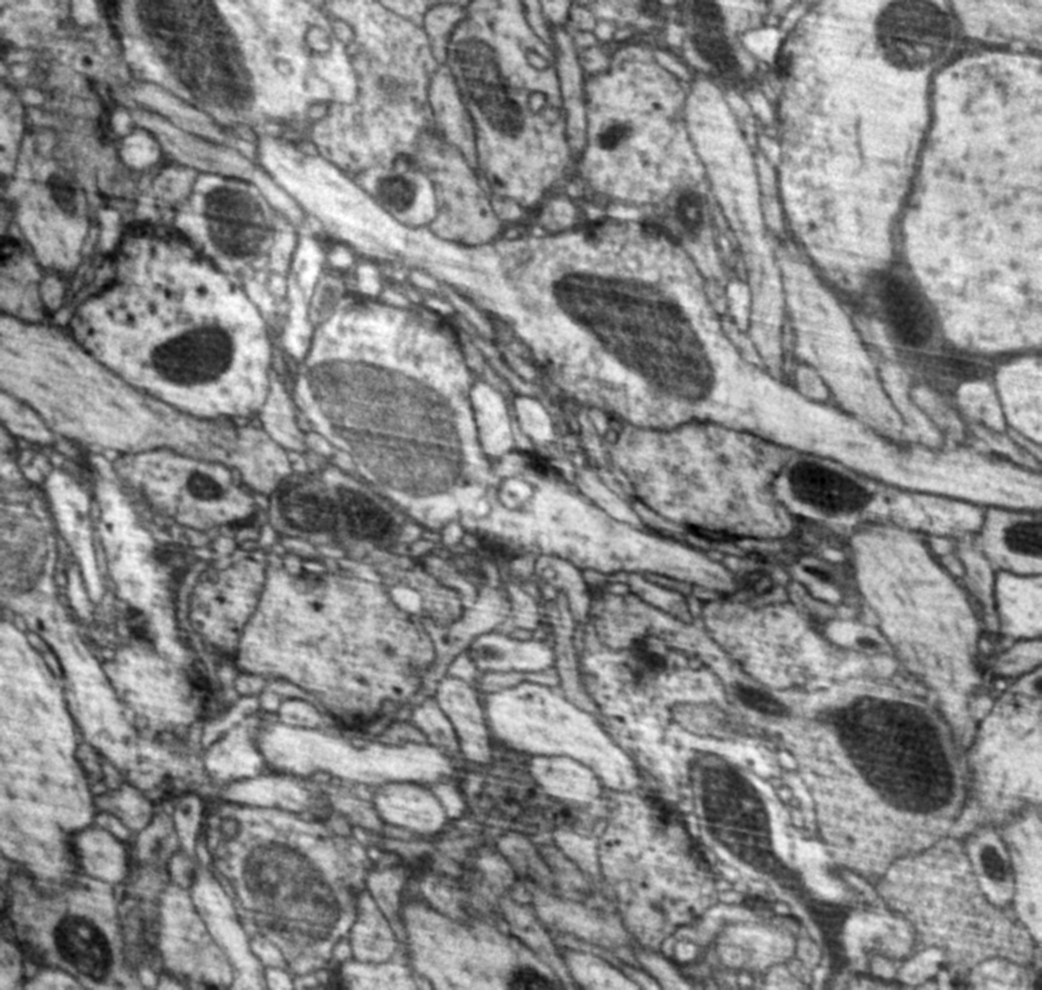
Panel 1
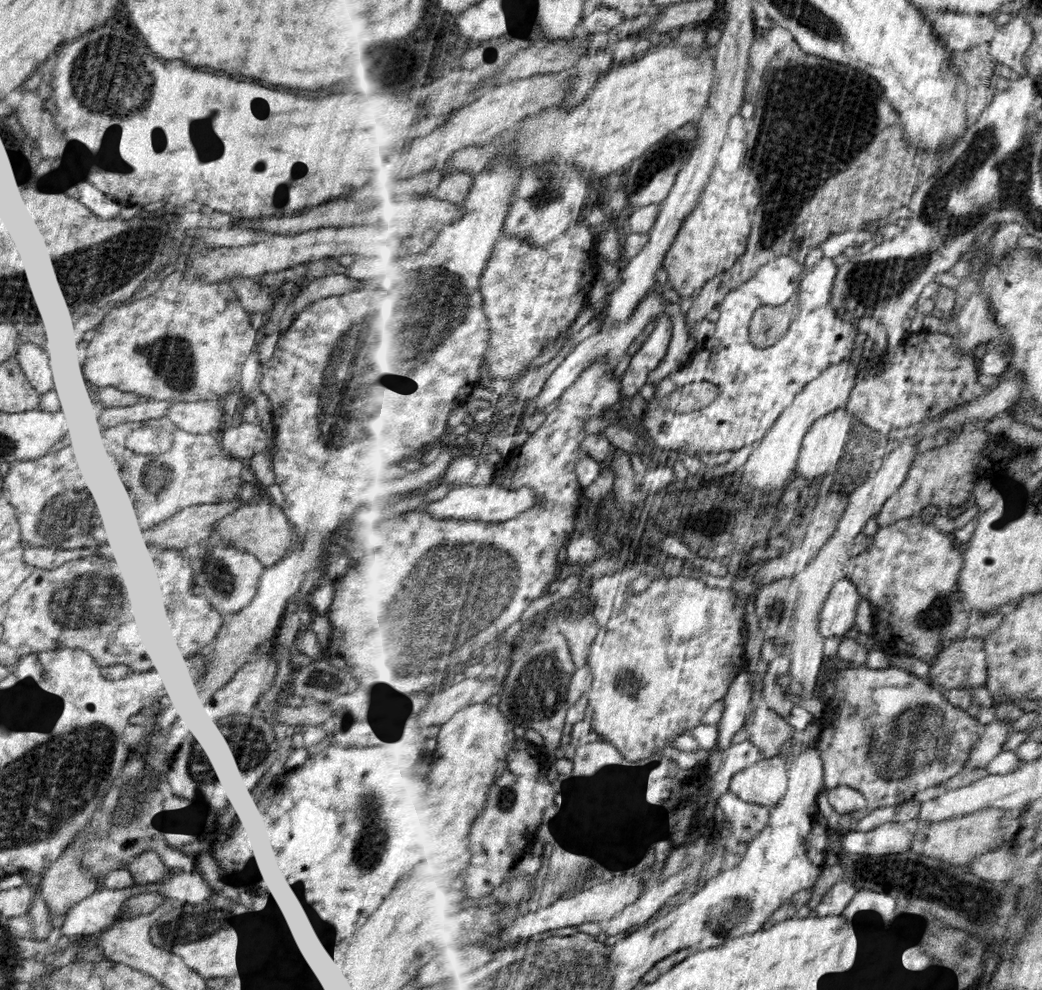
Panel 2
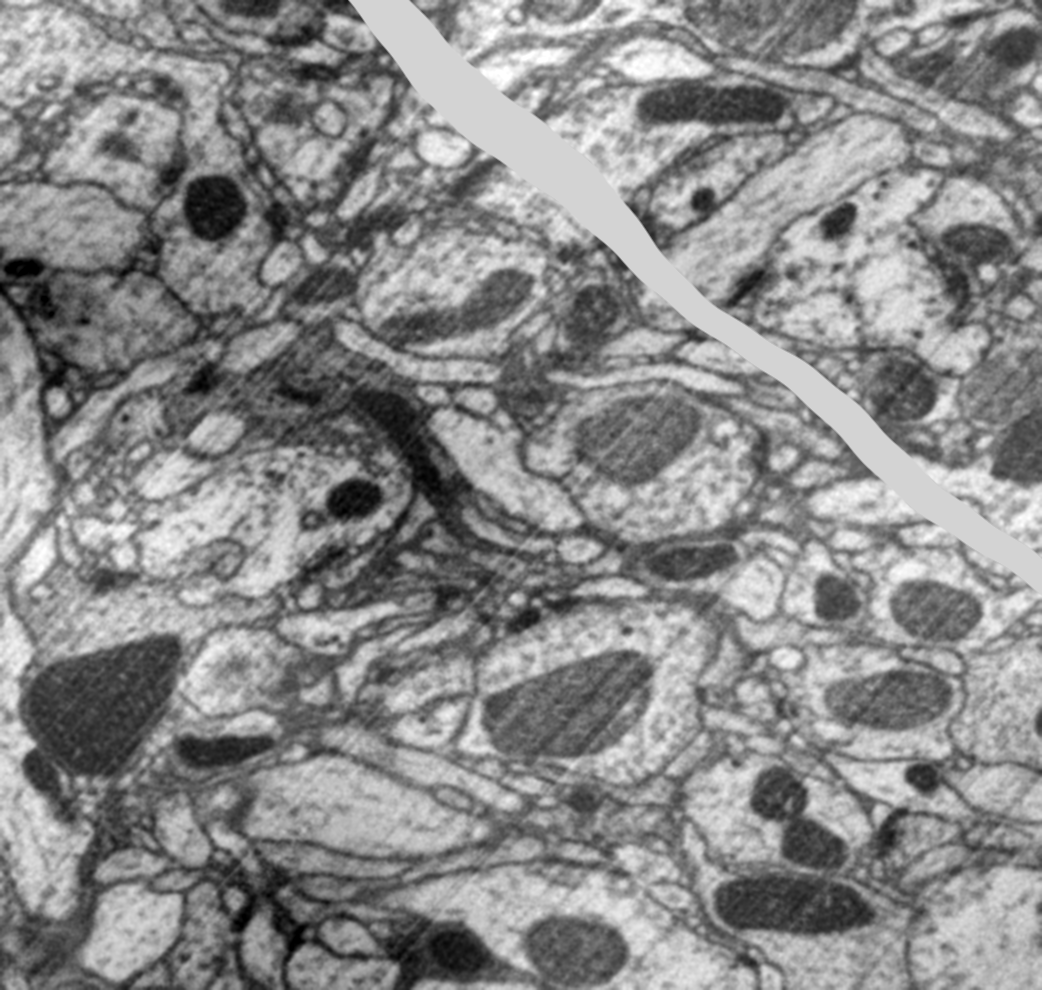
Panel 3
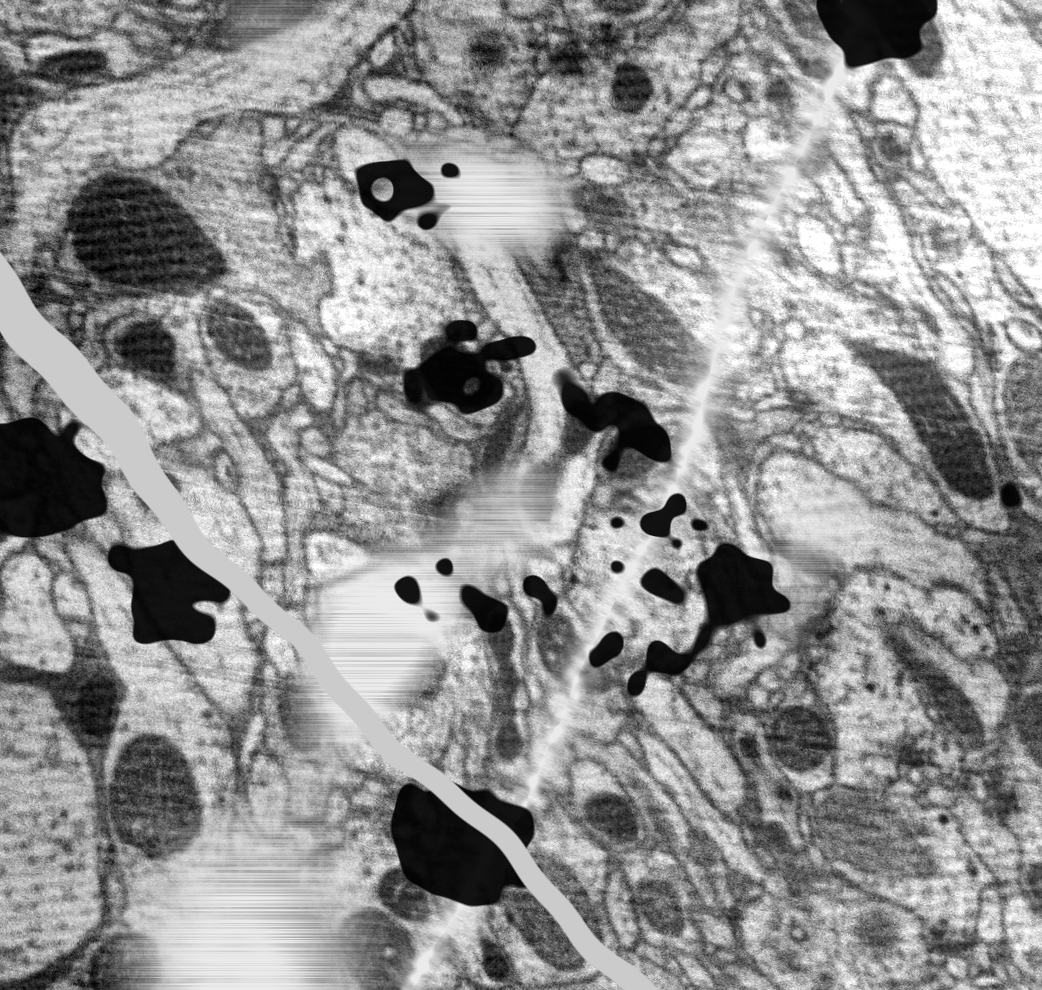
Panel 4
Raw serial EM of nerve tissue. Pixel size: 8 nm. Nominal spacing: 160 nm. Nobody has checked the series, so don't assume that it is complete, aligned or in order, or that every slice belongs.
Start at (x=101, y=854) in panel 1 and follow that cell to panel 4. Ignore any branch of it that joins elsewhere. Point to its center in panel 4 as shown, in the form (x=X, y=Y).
(x=890, y=102)

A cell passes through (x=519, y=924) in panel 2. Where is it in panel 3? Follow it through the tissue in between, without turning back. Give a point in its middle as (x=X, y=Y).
(x=640, y=59)

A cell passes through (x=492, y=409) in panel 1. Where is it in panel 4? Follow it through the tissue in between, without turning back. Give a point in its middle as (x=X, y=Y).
(x=555, y=477)

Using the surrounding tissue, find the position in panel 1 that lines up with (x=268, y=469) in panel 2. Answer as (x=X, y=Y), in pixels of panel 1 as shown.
(x=529, y=227)

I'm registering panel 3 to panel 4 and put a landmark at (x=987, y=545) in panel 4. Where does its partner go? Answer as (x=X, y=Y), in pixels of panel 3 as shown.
(x=830, y=126)

